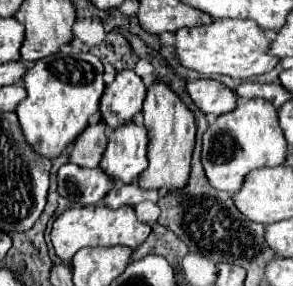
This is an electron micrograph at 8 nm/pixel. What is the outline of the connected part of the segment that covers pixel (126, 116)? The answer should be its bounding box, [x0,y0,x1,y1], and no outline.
[101,69,147,129]

